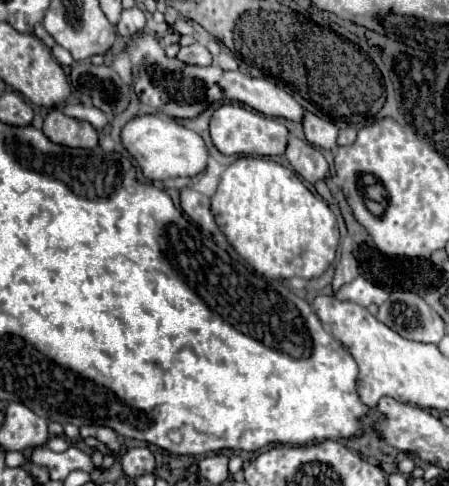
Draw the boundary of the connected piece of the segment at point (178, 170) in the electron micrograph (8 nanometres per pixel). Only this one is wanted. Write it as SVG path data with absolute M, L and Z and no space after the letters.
M139 115L121 129L121 143L137 161L145 179L163 181L173 177L195 177L207 167L207 147L203 139L169 117Z

